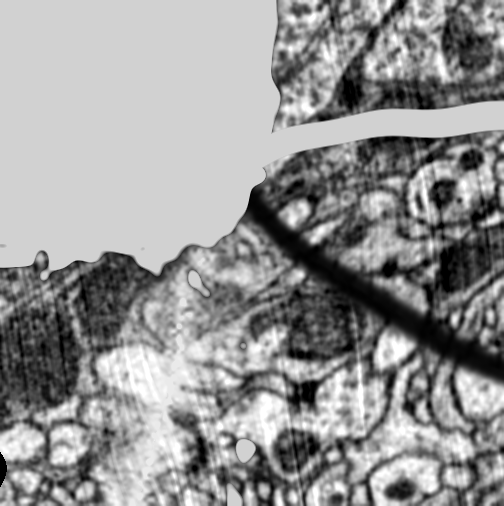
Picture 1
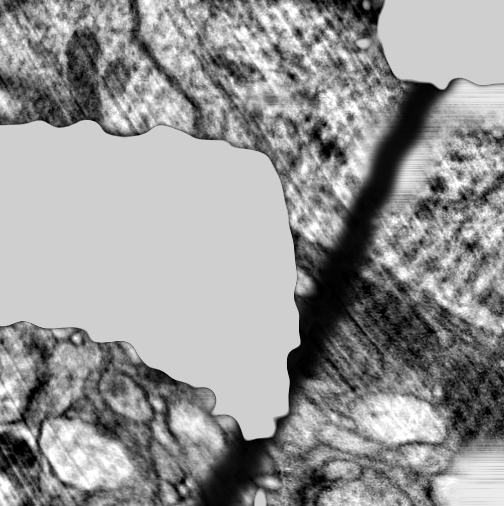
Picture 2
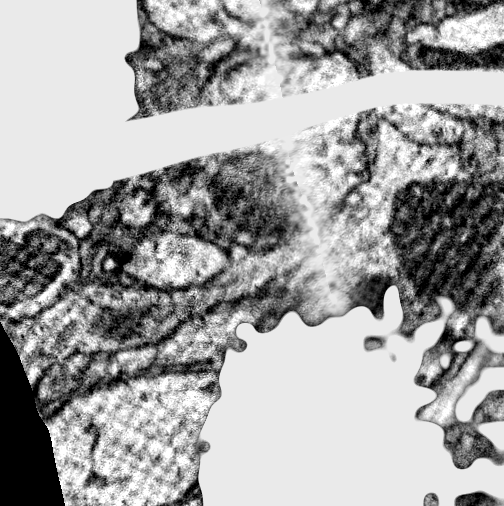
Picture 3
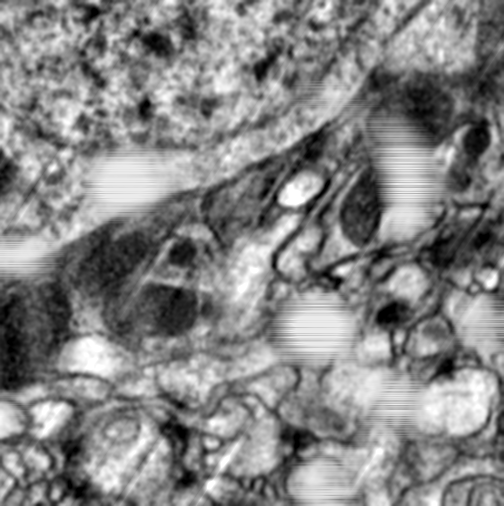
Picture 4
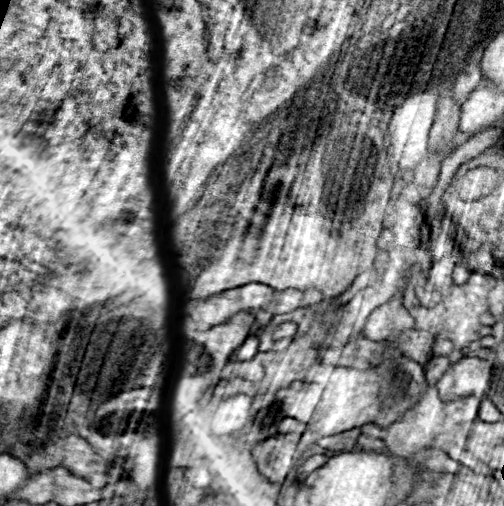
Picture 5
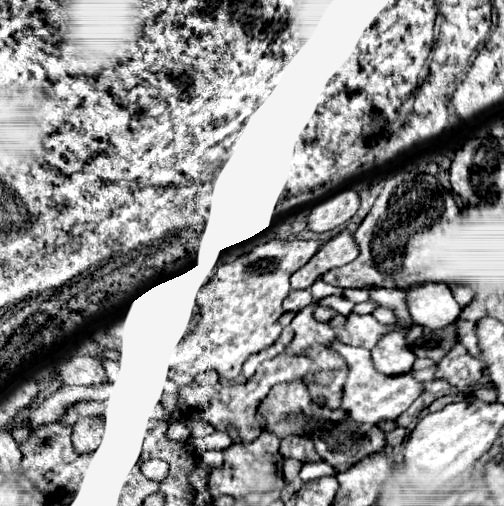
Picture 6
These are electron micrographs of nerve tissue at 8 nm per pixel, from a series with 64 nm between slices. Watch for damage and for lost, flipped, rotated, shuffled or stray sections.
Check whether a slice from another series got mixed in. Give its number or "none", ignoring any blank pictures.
3

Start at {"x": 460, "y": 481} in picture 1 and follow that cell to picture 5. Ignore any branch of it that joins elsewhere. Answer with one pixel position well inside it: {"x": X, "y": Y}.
{"x": 436, "y": 460}

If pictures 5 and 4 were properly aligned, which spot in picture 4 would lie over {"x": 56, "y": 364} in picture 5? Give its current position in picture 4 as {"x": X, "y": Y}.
{"x": 430, "y": 75}

